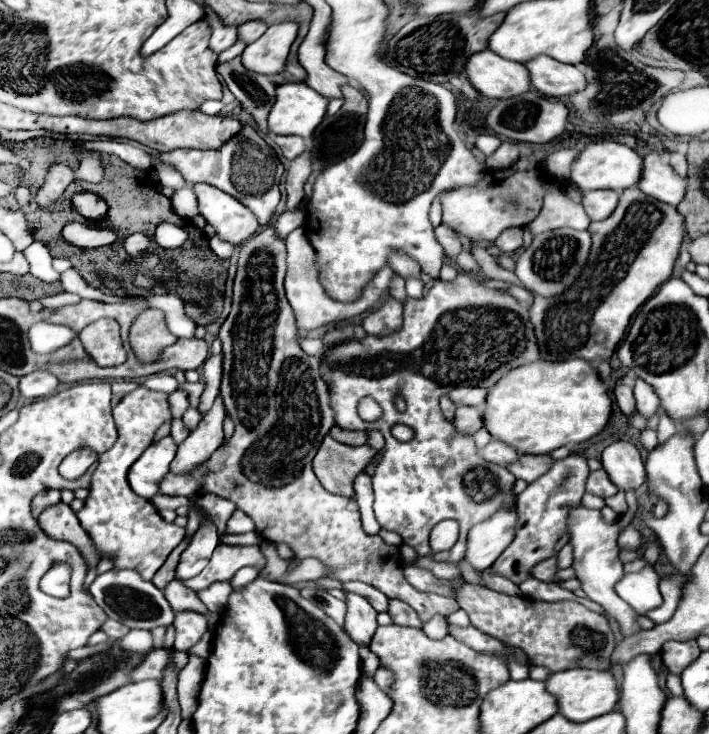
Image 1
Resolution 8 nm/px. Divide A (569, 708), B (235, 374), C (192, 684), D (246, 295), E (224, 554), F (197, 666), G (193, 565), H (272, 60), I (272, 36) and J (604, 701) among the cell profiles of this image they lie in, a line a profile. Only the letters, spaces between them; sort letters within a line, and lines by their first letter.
A J
B D
C F
E
G
H I

